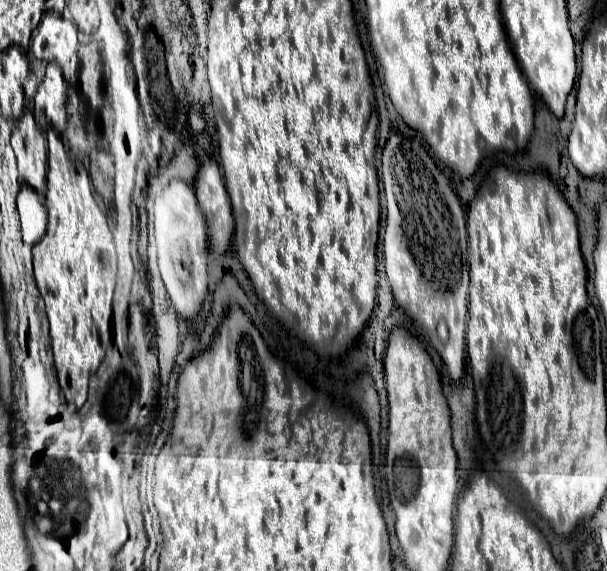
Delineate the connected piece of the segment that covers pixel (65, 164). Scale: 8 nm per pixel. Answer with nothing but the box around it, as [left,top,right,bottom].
[34,129,116,407]

